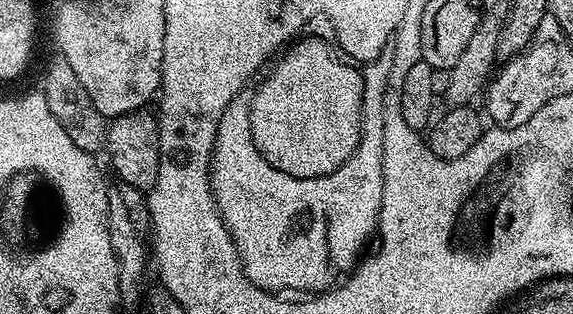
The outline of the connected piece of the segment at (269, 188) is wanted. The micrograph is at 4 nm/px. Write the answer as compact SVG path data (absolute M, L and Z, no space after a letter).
M379 78L374 84L369 82L364 85L361 102L361 137L358 140L357 149L333 173L315 178L291 177L289 174L277 170L275 166L271 166L270 162L267 162L267 159L263 158L263 154L259 152L255 146L255 142L252 140L251 130L249 129L251 126L253 94L254 89L249 86L243 90L239 90L239 94L235 94L235 98L231 98L227 110L223 110L223 118L219 118L217 137L215 138L215 146L213 147L213 157L209 163L209 181L213 187L213 201L217 203L217 213L221 215L225 229L228 230L231 238L235 242L237 252L241 256L241 265L251 283L259 286L263 290L278 294L313 294L321 286L317 284L323 283L325 275L329 272L329 256L333 259L335 267L345 268L344 270L352 269L362 259L363 253L366 251L366 249L364 250L365 243L371 238L374 239L377 230L379 210L383 202L383 110L385 109L385 80Z

